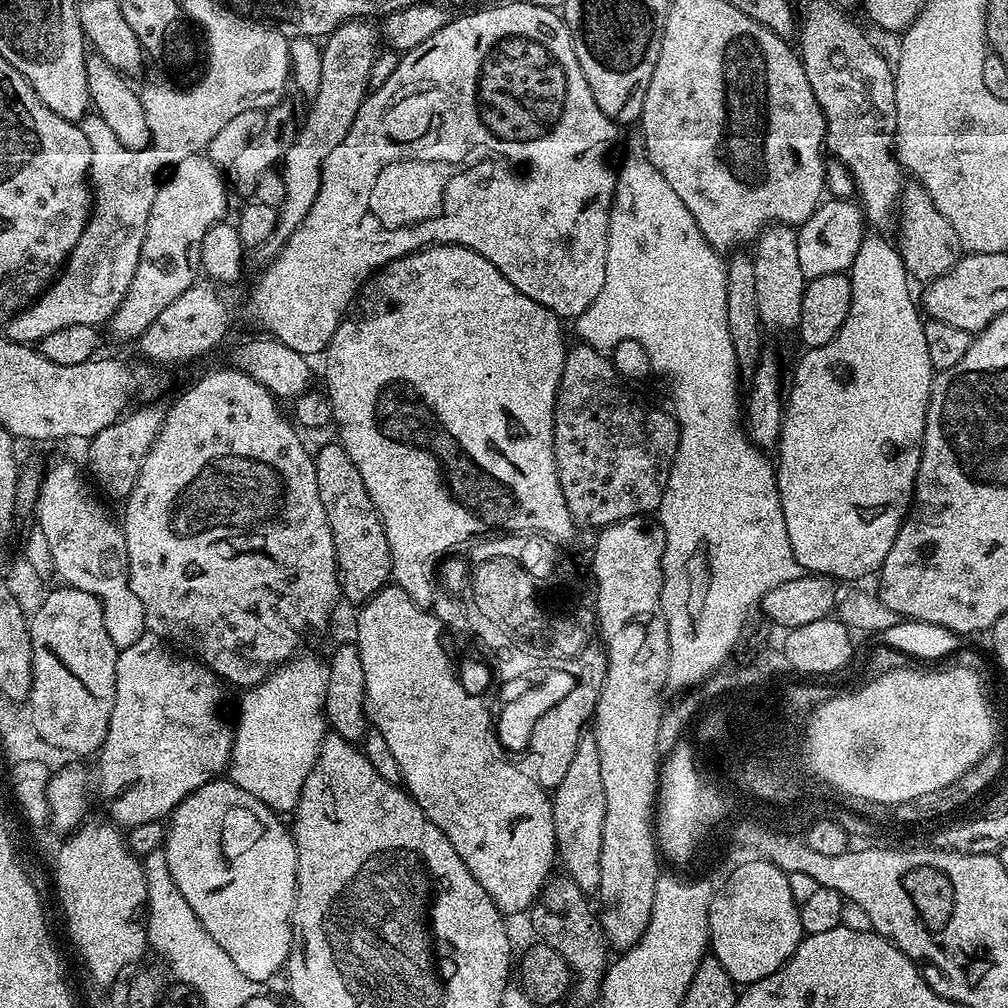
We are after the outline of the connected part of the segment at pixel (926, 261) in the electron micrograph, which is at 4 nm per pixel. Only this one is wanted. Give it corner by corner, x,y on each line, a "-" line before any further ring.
918,182
909,183
900,194
899,232
900,257
904,260
908,275
913,281
937,280
942,274
951,270
961,258
962,249
958,242
958,234
954,234
954,226
950,226
950,222
946,222
946,218
938,210
938,206
934,206
928,191

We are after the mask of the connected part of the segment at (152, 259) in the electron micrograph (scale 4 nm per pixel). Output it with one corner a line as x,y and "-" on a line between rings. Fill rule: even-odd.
197,154
182,158
182,162
178,162
157,187
154,206
150,206
150,218
146,222
146,238
142,242
138,270
134,270
134,278
110,321
112,336
116,340
139,341
146,326
150,326
150,322
154,322
154,318
158,318
158,314
162,314
162,310
166,310
166,306
174,302
174,298
186,294
186,290
190,290
190,286
197,283
201,275
202,238
206,238
208,231
227,217
224,215
228,212
228,194
230,195
225,173
220,173
215,162
206,157
207,155

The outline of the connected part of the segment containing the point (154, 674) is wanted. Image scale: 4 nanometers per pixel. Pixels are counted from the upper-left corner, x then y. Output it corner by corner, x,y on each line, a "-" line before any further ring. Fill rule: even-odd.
145,630
140,639
138,639
138,642
135,642
132,646
128,646
126,649
120,650
116,658
116,701
114,702
114,710
112,711
112,725
108,727
104,746
98,753
100,765
96,768
96,792
100,795
100,800
104,803
105,810
108,811
107,819
124,830
137,828
146,822
163,821
165,818
171,817
172,811
191,792
198,790
202,786
206,786
211,780
217,779
227,769
232,759
233,729
230,727
229,721
227,724
216,713
216,707
220,704
221,681
211,668
204,667
203,664
189,658
187,655
179,654
180,656
175,656
171,650
173,651
160,637

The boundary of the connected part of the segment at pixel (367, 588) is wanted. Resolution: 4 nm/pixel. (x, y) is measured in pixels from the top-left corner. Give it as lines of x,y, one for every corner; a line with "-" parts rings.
338,442
324,444
314,452
316,477
318,478
318,498
326,510
326,522
334,534
336,551
336,573
340,583
340,595
353,606
369,600
378,589
389,583
392,575
390,546
386,542
384,527
376,513
370,494
366,494
366,482
358,474
358,466
350,462
350,454

